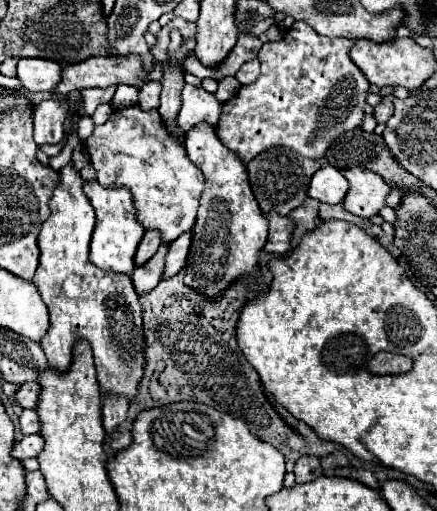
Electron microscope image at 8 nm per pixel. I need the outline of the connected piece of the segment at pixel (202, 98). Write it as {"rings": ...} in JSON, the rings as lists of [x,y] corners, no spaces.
{"rings":[[[185,84],[181,90],[181,98],[183,98],[183,106],[177,118],[177,128],[183,134],[187,134],[187,130],[191,130],[193,124],[199,124],[203,120],[217,126],[223,104],[217,100],[215,94],[203,90],[201,86]]]}

